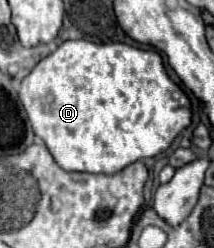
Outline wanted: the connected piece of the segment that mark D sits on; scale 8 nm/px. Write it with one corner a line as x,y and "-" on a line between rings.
85,39
61,43
21,79
19,99
27,111
33,133
65,171
113,175
139,159
165,151
191,123
189,97
169,79
161,55
125,43
93,43

